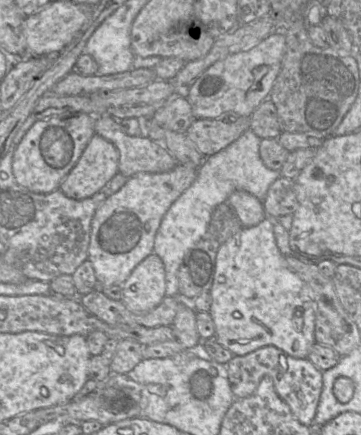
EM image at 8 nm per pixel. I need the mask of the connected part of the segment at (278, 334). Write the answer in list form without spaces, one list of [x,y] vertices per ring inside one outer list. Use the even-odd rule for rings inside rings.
[[[269,216],[258,225],[243,227],[241,231],[220,247],[216,256],[214,280],[209,290],[212,298],[210,315],[215,325],[215,337],[219,344],[235,356],[244,356],[264,346],[275,346],[286,354],[308,358],[315,341],[315,301],[312,290],[294,273],[277,247],[274,220]]]

